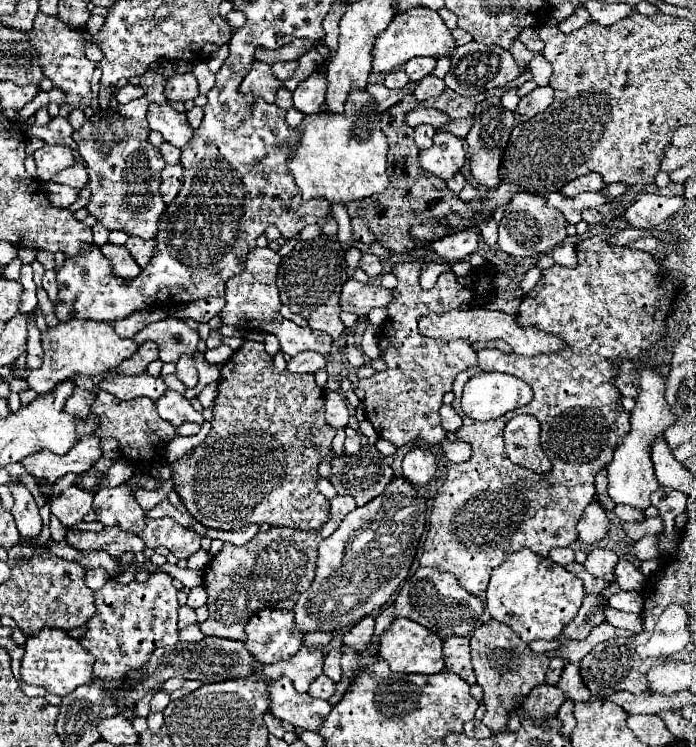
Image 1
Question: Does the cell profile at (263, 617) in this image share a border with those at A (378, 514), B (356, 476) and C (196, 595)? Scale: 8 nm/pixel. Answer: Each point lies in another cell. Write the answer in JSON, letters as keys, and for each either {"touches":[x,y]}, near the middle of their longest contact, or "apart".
{"A":{"touches":[294,625]},"B":"apart","C":"apart"}

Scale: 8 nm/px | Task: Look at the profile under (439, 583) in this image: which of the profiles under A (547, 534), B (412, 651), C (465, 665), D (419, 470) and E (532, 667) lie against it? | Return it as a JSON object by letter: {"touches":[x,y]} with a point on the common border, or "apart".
{"A":{"touches":[454,576]},"B":{"touches":[412,620]},"C":{"touches":[456,635]},"D":"apart","E":{"touches":[478,627]}}

